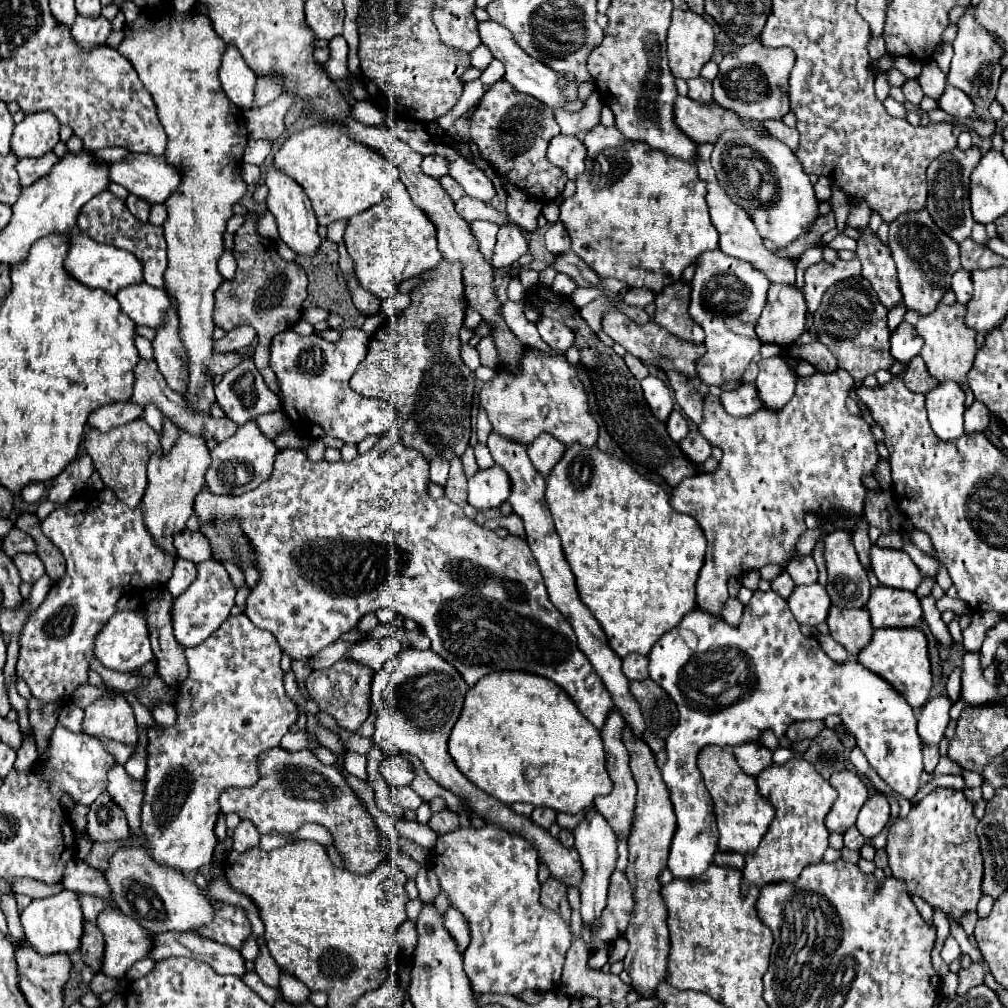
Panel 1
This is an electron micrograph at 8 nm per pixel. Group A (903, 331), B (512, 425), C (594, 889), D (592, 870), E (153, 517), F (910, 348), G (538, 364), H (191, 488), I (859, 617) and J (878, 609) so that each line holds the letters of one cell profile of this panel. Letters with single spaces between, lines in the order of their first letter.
A F
B G
C D
E H
I
J

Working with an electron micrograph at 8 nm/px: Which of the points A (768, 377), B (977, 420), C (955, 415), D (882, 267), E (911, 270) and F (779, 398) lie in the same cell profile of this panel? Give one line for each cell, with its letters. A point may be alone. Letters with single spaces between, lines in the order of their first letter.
A F
B
C
D
E

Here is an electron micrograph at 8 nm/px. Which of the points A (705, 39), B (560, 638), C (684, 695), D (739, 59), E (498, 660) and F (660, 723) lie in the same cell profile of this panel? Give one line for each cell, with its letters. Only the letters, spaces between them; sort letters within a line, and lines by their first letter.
A
B E
C
D
F

